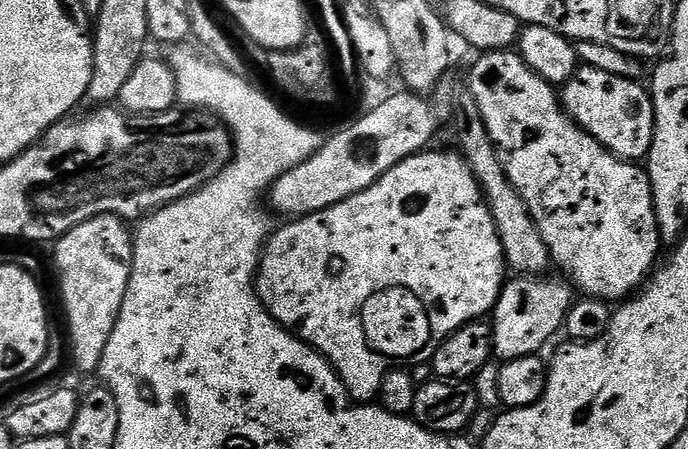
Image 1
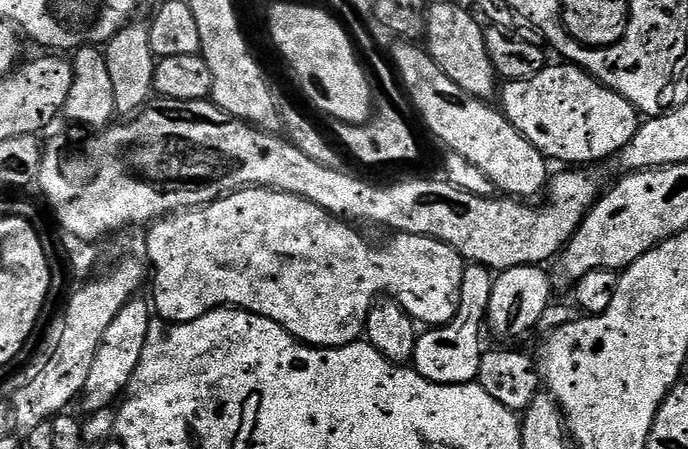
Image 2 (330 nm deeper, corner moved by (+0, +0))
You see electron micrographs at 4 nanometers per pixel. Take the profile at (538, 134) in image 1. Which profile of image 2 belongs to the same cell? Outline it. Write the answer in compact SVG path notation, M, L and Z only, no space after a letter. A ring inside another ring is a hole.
M433 3L428 9L426 21L426 51L432 61L447 74L450 82L462 86L466 94L488 102L497 95L498 77L486 50L485 29L480 28L481 21L473 16L460 4Z

